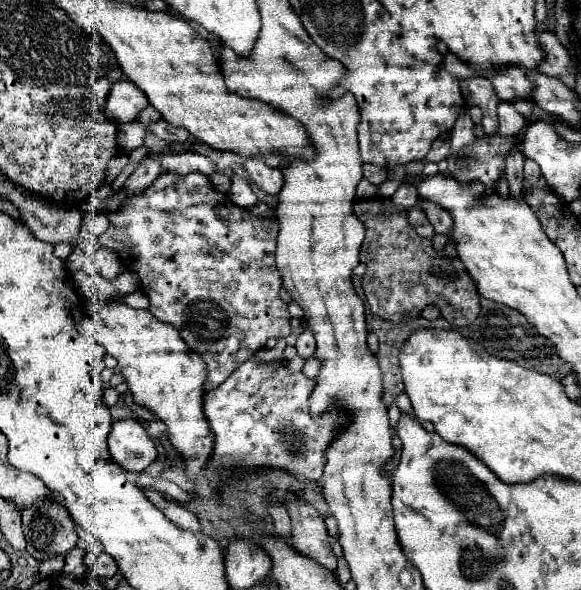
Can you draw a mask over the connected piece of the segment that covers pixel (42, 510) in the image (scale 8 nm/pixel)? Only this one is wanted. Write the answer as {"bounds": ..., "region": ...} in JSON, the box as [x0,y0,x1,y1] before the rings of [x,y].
{"bounds":[21,499,77,561],"region":[[[59,499],[37,501],[35,505],[29,507],[29,511],[23,509],[21,517],[23,517],[23,533],[27,539],[27,551],[39,561],[49,559],[53,555],[65,555],[69,549],[77,545],[77,527],[69,517],[69,513],[63,509],[63,503]]]}

